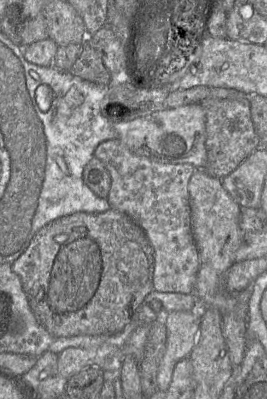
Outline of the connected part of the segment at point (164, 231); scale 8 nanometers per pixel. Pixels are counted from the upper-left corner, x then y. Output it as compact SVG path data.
M118 138L101 142L94 151L111 176L107 197L111 208L130 217L146 234L154 250L154 290L194 293L199 252L191 228L188 182L197 169L191 164L164 164L131 152Z

